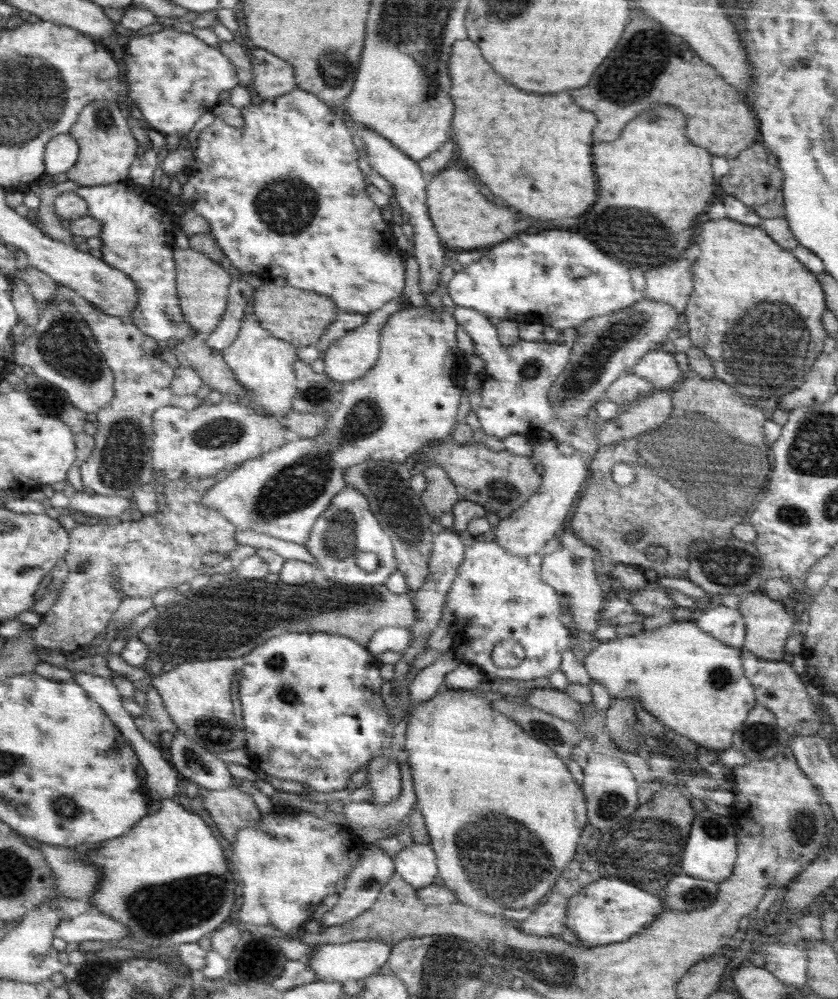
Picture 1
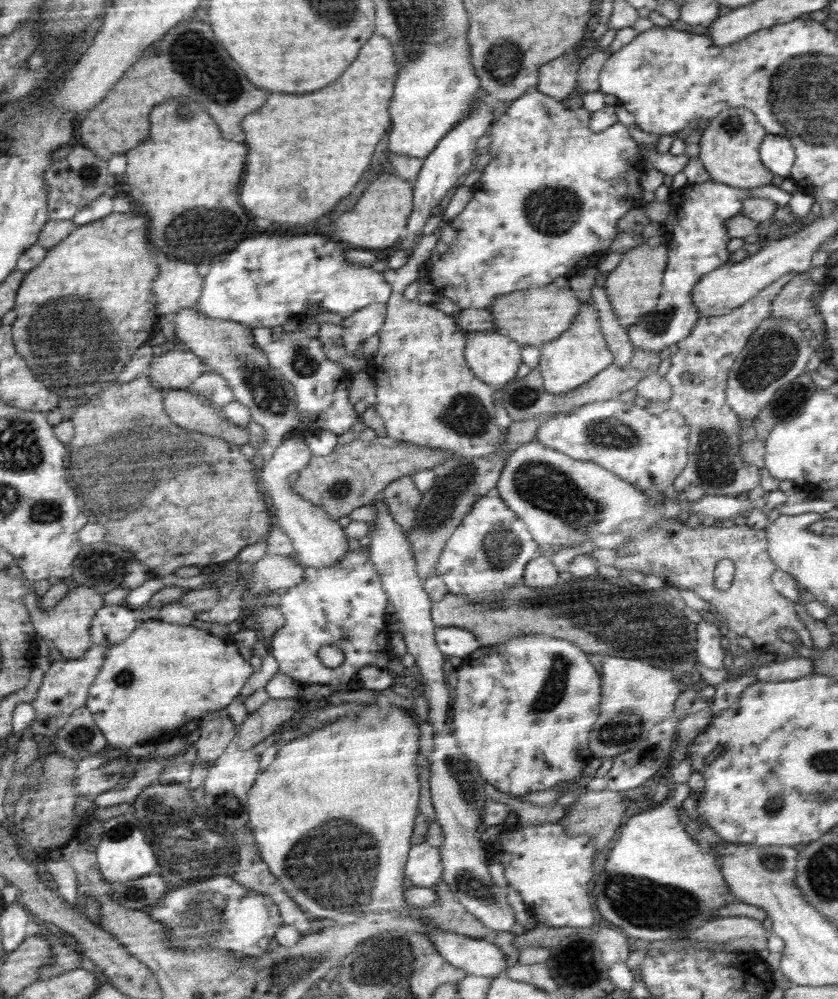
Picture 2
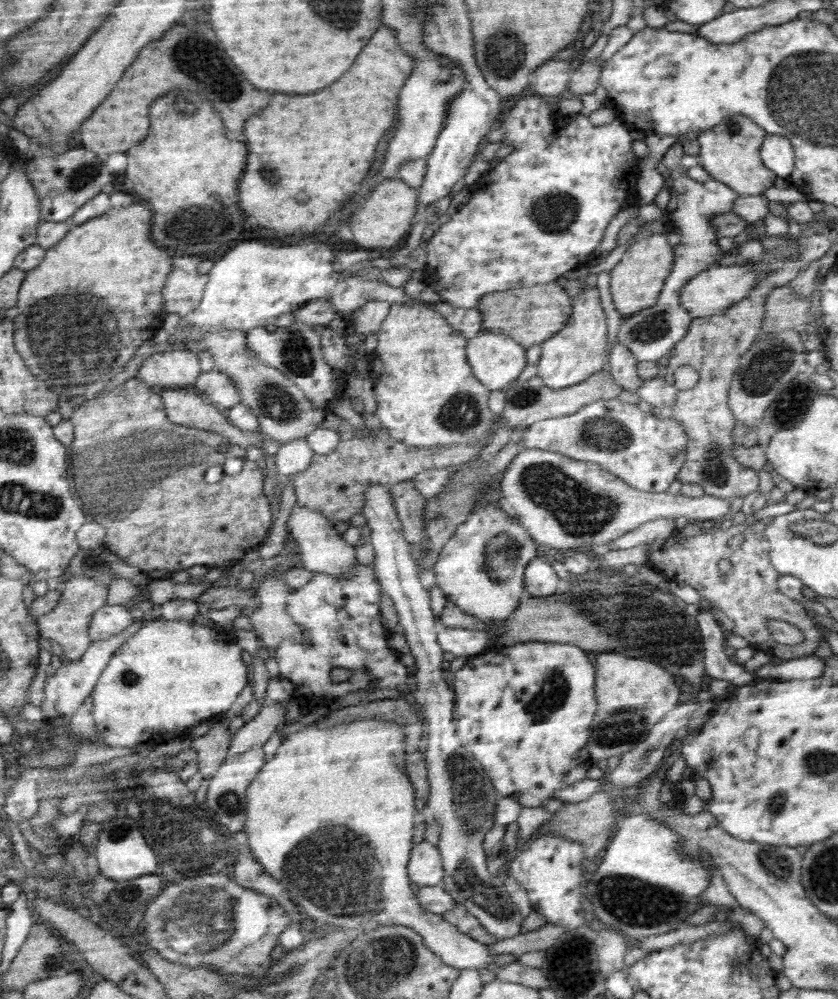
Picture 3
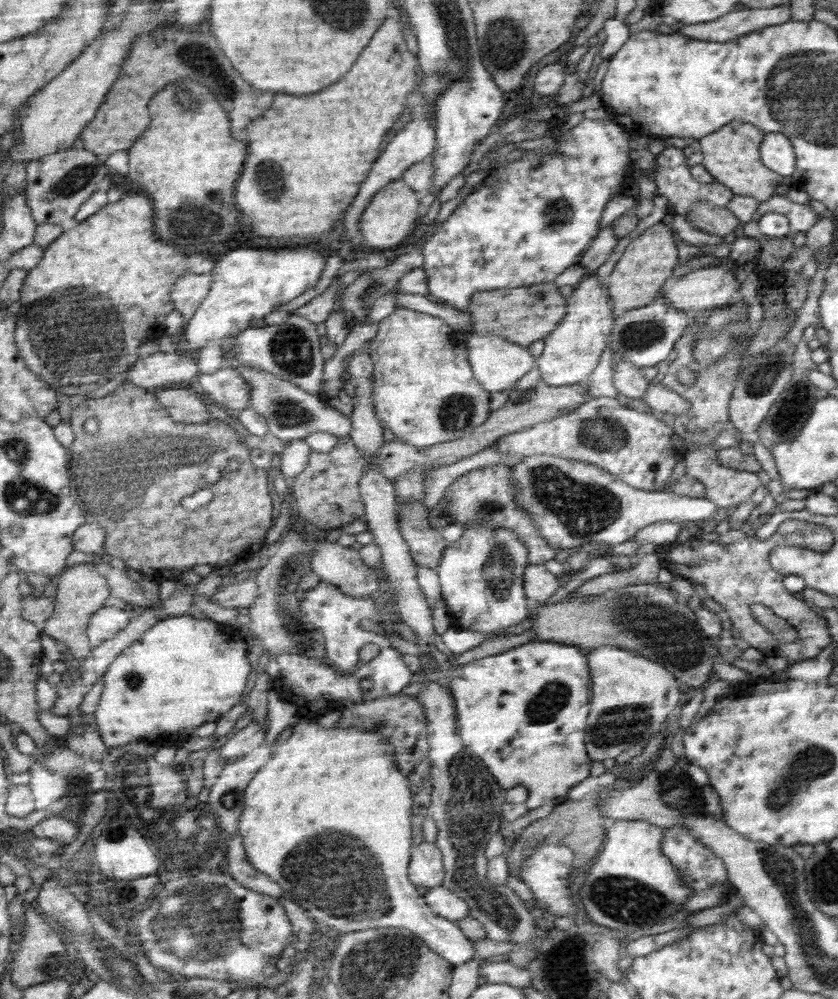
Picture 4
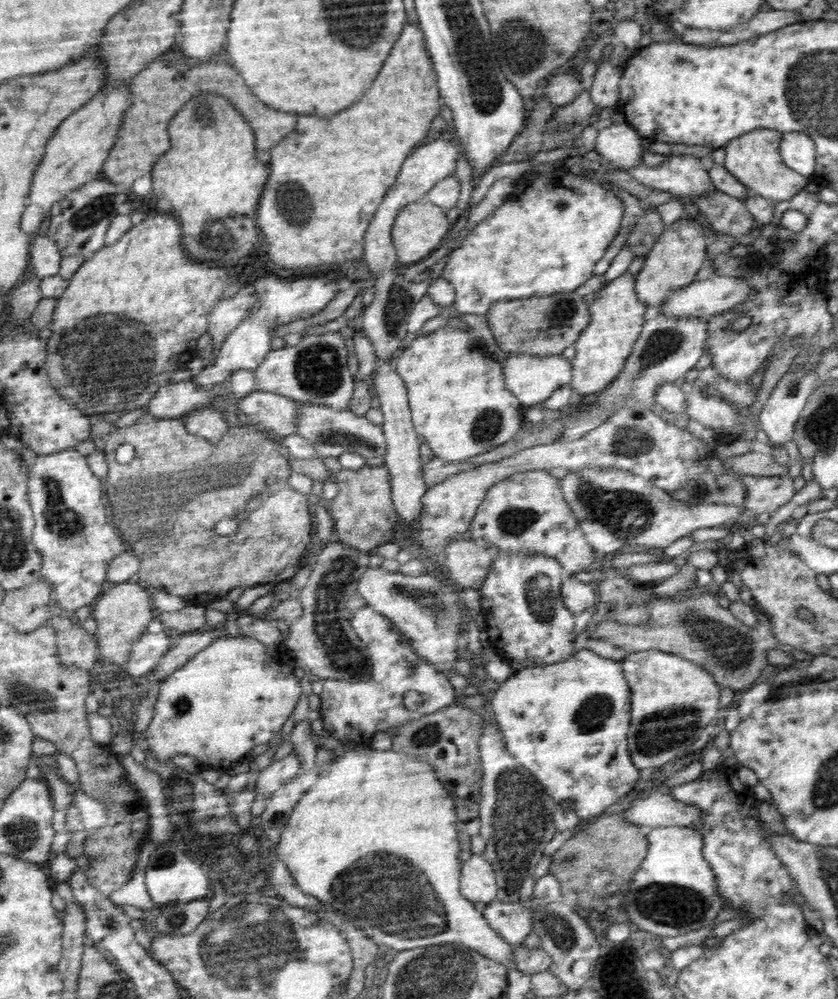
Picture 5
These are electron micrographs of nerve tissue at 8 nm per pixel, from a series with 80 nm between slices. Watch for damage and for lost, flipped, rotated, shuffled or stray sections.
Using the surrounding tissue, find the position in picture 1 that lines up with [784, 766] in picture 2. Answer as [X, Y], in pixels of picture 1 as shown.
[53, 766]

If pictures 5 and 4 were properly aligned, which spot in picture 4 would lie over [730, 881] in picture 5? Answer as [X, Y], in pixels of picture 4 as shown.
[679, 877]

